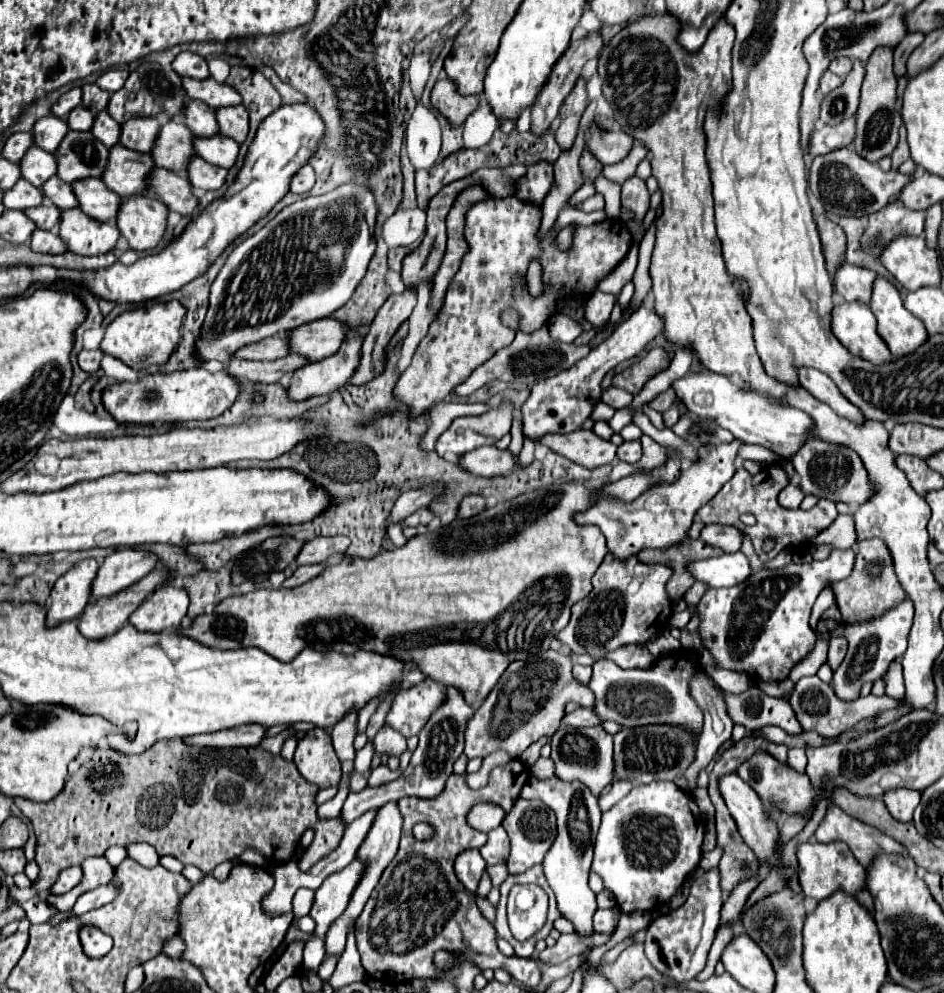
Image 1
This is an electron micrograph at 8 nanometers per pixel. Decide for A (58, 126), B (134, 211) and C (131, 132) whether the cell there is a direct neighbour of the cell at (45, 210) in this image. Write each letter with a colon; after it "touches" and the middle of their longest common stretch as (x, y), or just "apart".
A: apart
B: apart
C: apart

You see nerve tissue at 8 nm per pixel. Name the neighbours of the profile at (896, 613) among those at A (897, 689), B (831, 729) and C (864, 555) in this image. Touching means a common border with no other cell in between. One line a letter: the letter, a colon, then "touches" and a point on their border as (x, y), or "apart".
A: touches (890, 664)
B: touches (840, 698)
C: touches (887, 609)

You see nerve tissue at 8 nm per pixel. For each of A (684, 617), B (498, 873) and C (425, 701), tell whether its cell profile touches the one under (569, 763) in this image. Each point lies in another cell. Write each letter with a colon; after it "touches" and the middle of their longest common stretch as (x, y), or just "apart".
A: apart
B: apart
C: apart

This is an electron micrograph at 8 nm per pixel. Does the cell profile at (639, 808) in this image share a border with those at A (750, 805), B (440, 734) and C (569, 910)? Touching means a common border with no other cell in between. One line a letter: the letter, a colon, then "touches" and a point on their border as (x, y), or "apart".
A: apart
B: apart
C: touches (595, 841)

